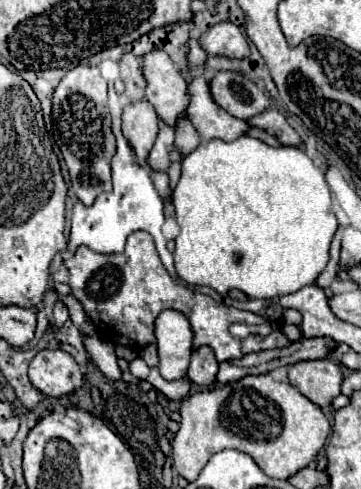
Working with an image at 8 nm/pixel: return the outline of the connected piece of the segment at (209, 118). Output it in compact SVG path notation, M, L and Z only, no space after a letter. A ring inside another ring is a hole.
M190 38L188 40L188 68L190 68L190 74L192 78L188 80L188 96L190 96L190 102L188 102L188 118L190 122L194 124L194 128L198 130L198 134L204 138L204 140L214 140L214 138L220 138L224 142L230 142L230 140L236 140L240 138L246 130L248 130L248 124L244 120L238 120L238 118L232 118L226 110L222 110L214 100L212 100L212 94L210 94L210 84L208 80L204 78L204 64L206 64L206 52L200 48L200 44Z

